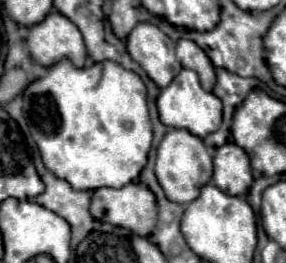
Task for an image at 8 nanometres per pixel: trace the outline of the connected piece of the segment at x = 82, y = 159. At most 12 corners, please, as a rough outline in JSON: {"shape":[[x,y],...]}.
{"shape":[[49,67],[23,91],[43,165],[121,189],[153,135],[139,75]]}

